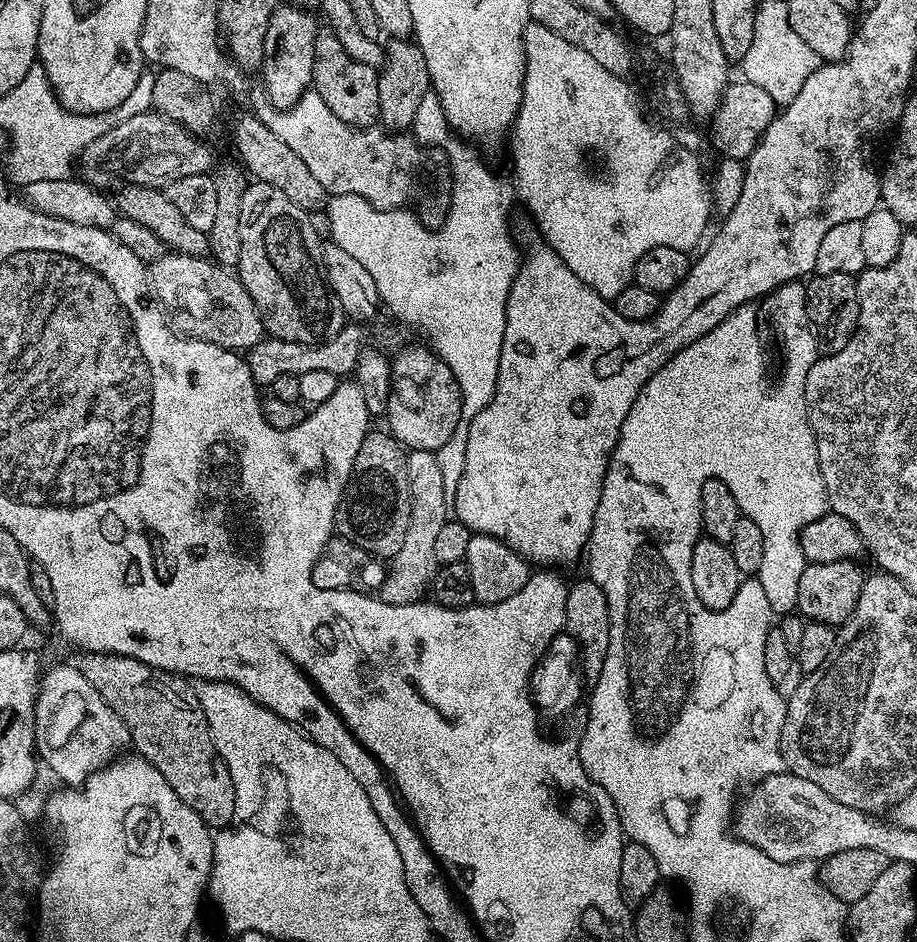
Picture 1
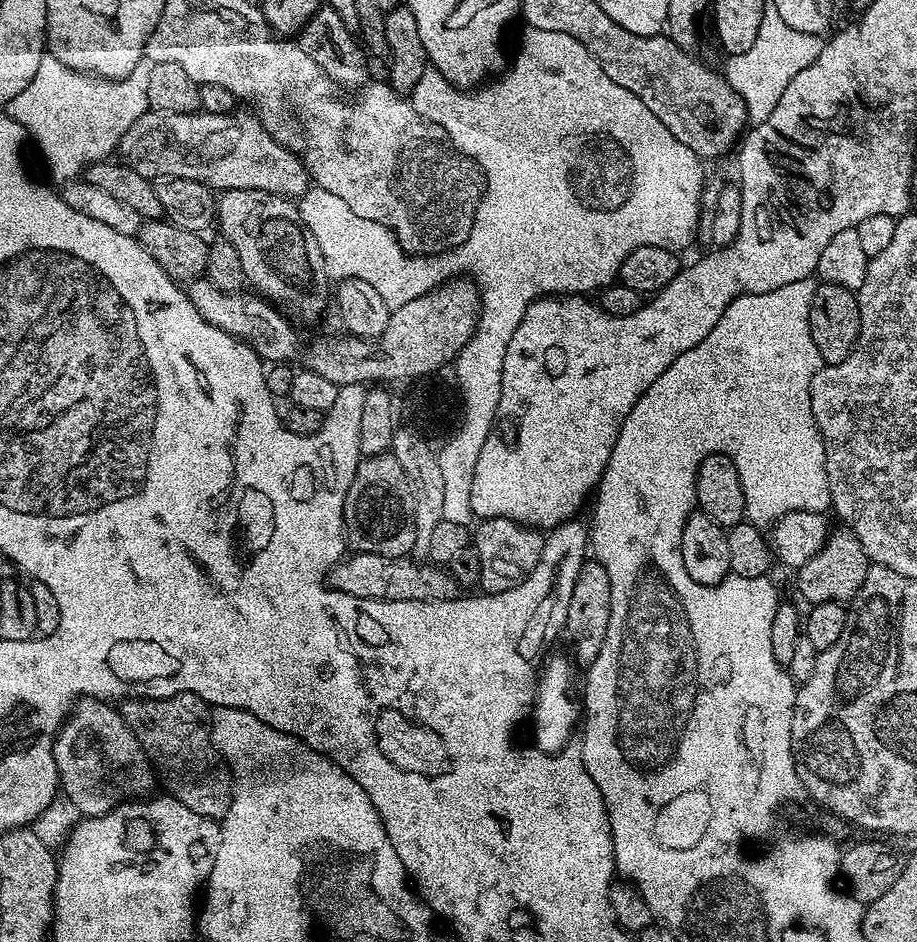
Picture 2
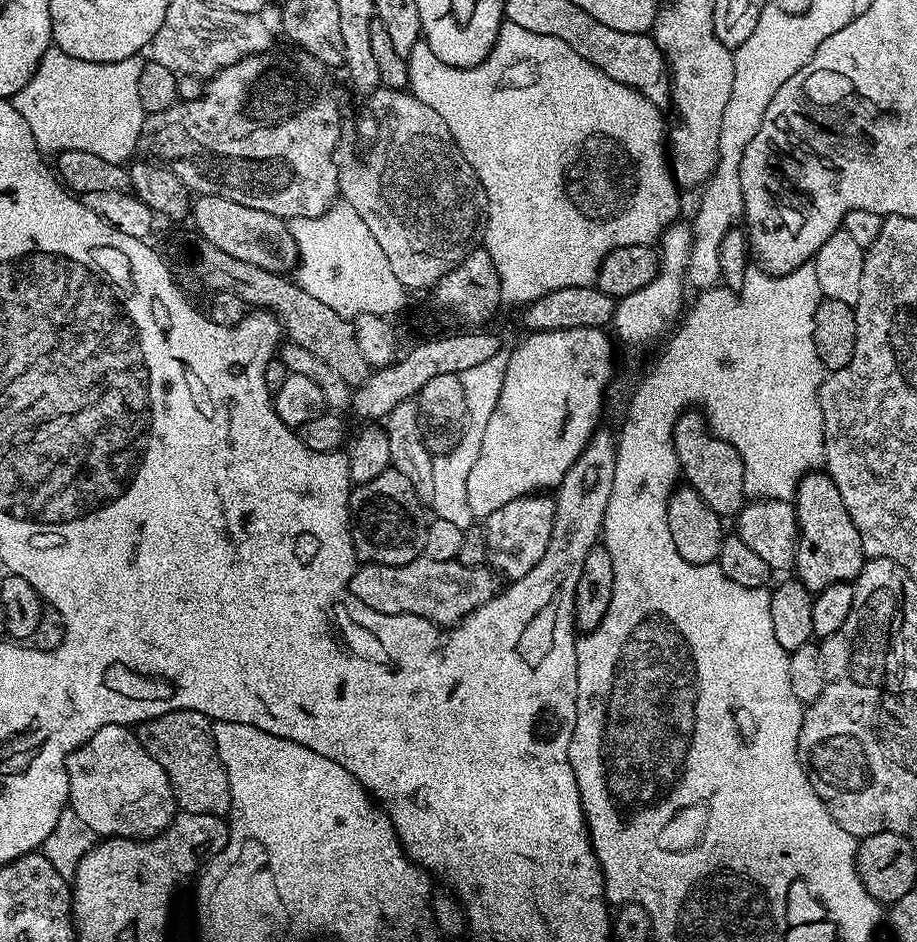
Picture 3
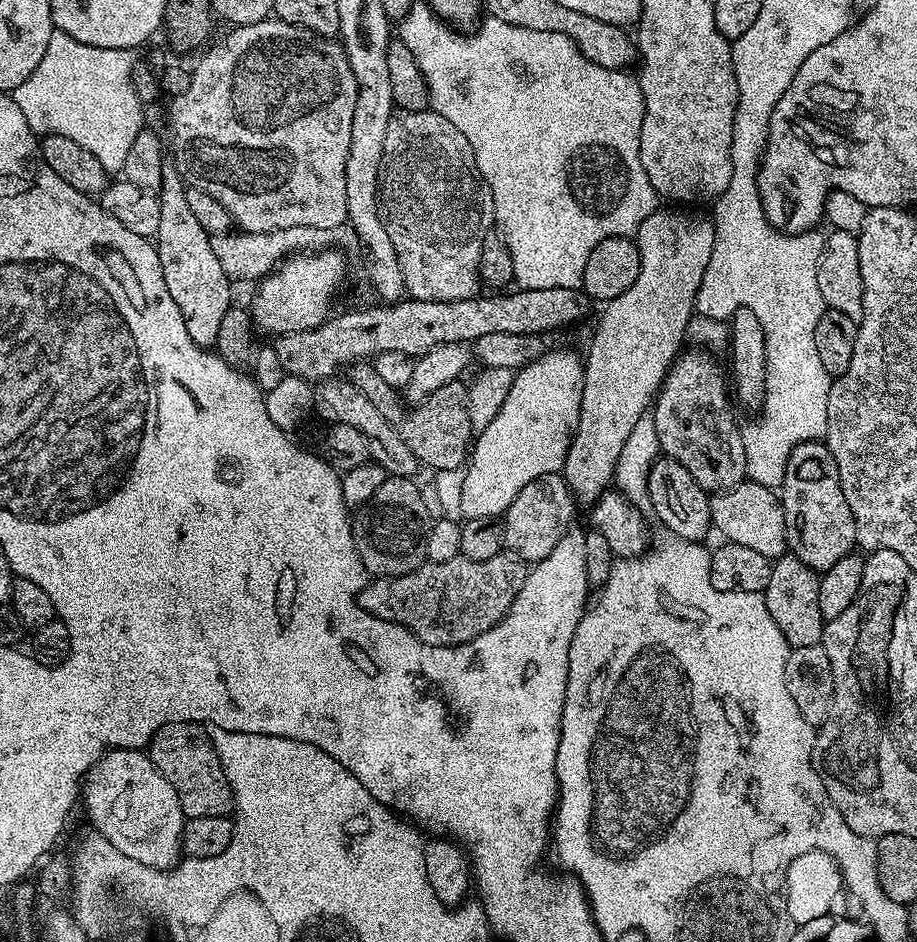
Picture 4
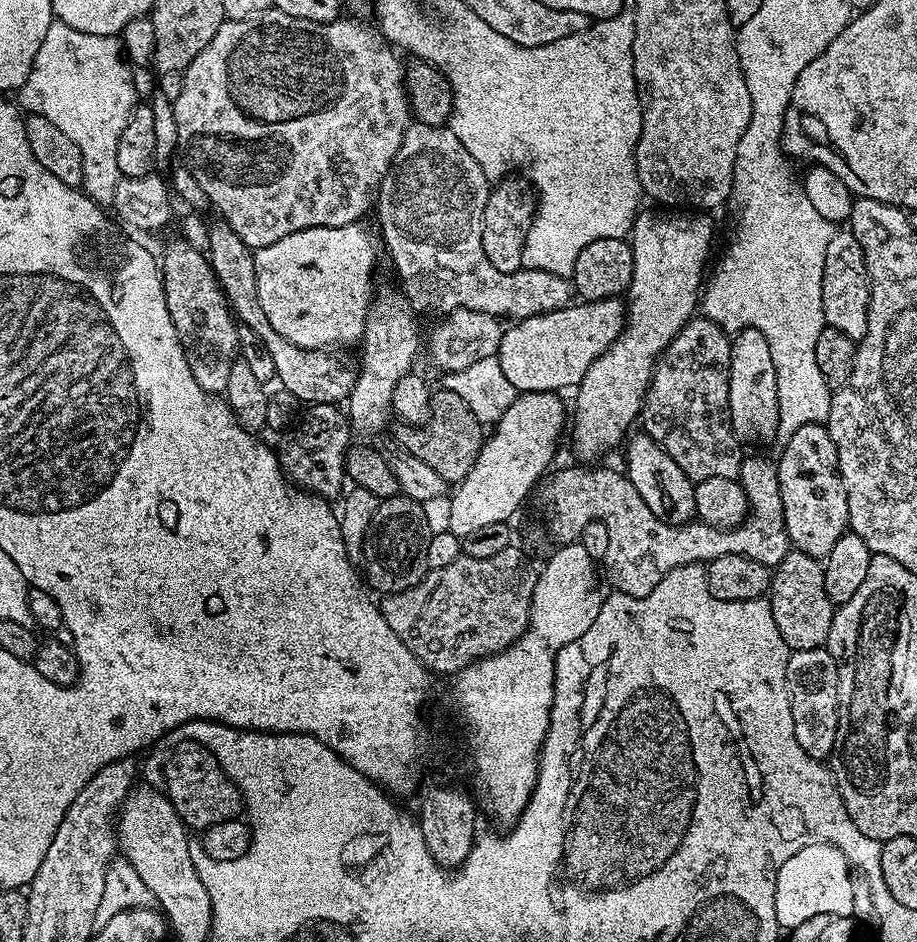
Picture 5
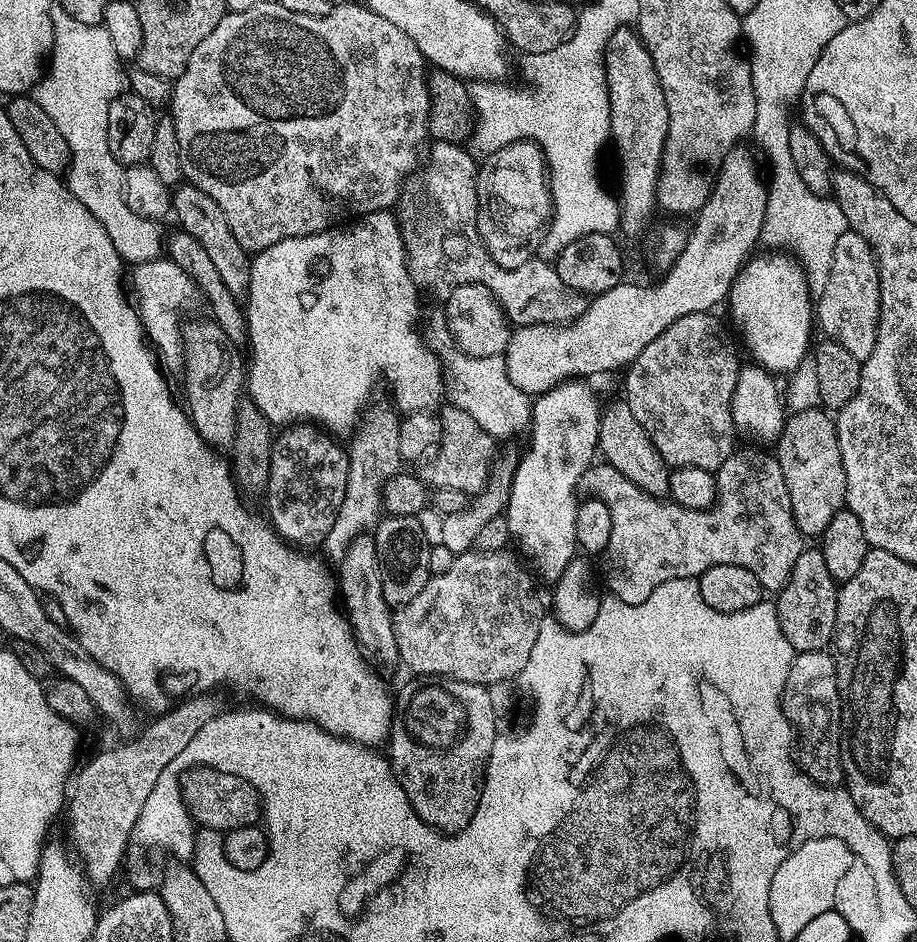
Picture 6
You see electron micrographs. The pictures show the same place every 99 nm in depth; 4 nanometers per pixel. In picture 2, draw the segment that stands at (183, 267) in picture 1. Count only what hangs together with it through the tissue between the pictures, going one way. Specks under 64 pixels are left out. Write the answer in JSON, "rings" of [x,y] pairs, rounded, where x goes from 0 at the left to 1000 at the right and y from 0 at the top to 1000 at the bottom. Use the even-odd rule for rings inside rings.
{"rings":[[[225,295],[208,298],[204,307],[206,318],[216,329],[216,333],[229,342],[229,346],[238,346],[238,350],[246,350],[256,361],[270,365],[282,376],[285,383],[315,385],[322,377],[326,377],[329,364],[325,359],[322,345],[301,325],[279,312],[269,314],[269,309],[243,310],[232,304]]]}

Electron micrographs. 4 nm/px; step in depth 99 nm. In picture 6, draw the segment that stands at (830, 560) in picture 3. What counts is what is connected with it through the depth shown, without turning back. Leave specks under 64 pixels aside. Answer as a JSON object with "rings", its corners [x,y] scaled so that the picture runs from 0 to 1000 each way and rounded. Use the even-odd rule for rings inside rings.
{"rings":[[[893,432],[864,437],[856,445],[851,466],[844,471],[844,483],[853,495],[853,507],[857,507],[857,520],[862,524],[870,563],[878,571],[897,570],[901,558],[905,558],[905,550],[923,535],[923,499],[918,495],[911,445]]]}

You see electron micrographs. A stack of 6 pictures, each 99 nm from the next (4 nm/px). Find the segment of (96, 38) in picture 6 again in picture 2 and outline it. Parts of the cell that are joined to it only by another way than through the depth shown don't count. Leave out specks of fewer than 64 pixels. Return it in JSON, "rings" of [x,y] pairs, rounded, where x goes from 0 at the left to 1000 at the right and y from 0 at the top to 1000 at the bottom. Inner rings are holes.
{"rings":[[[49,57],[46,66],[41,66],[41,75],[37,84],[23,96],[7,113],[8,121],[15,125],[24,135],[27,141],[39,152],[52,183],[61,191],[77,193],[95,179],[97,174],[106,174],[109,170],[119,169],[130,158],[133,146],[150,125],[155,125],[162,119],[161,99],[164,92],[164,74],[166,65],[158,62],[152,64],[132,85],[112,85],[110,81],[97,81],[94,76],[83,76],[81,73],[63,66],[55,57]]]}

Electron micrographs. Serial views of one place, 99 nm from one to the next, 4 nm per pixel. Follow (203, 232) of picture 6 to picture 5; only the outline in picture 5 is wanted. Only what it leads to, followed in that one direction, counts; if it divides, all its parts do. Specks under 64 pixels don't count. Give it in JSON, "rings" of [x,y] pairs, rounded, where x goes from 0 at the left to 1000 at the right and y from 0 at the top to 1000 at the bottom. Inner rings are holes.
{"rings":[[[231,236],[228,237],[227,242],[226,275],[244,310],[252,333],[269,351],[281,355],[281,359],[290,365],[291,372],[294,372],[294,377],[299,380],[300,402],[303,404],[304,411],[315,415],[333,430],[370,430],[372,427],[378,426],[382,414],[388,404],[388,395],[379,392],[366,379],[370,377],[363,376],[361,373],[321,367],[321,363],[308,359],[308,355],[303,355],[303,350],[299,350],[299,346],[294,346],[294,338],[290,338],[290,332],[286,330],[286,323],[281,321],[279,273],[276,264],[270,263],[268,257],[264,257],[264,253],[260,253],[260,248],[255,248],[255,244],[249,238]]]}

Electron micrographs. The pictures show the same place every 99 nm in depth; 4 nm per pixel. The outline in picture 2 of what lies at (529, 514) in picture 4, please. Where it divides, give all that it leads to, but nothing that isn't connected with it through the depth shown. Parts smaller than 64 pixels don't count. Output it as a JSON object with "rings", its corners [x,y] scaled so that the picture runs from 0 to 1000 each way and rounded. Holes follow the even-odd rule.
{"rings":[[[556,550],[525,551],[518,561],[513,573],[523,598],[521,624],[525,630],[561,626],[561,622],[565,622],[579,609],[582,601],[587,601],[593,583],[593,569],[586,562],[566,556],[564,552]]]}

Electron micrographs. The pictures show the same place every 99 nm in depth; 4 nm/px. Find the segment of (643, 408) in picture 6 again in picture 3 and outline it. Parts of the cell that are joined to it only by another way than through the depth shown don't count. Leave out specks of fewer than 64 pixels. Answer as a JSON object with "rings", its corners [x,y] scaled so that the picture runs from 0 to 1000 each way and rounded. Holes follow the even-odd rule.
{"rings":[[[747,435],[737,443],[733,468],[745,508],[750,508],[747,510],[749,517],[756,518],[766,533],[770,533],[770,537],[774,537],[774,541],[782,544],[786,550],[802,549],[814,534],[810,490],[803,475],[780,463],[771,446],[759,435]]]}

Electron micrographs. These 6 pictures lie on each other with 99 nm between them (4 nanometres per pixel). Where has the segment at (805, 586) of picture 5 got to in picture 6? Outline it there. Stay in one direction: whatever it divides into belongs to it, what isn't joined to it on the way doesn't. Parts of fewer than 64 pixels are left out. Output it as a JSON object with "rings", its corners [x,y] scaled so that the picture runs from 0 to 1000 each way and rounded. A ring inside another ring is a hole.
{"rings":[[[878,581],[877,586],[870,588],[870,597],[866,597],[866,605],[857,622],[844,638],[853,673],[869,693],[892,692],[902,689],[908,683],[912,670],[913,627],[914,618],[905,609],[905,605],[901,605],[901,592],[896,592],[893,581]]]}

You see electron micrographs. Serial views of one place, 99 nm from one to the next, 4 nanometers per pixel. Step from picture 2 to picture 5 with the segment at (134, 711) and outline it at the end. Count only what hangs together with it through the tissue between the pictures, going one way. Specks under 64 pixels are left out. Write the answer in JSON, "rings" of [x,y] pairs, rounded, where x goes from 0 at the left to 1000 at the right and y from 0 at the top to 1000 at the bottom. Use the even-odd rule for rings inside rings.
{"rings":[[[194,791],[186,795],[183,808],[179,811],[179,832],[183,850],[196,865],[206,880],[226,881],[243,870],[255,870],[261,867],[260,839],[249,832],[239,816],[234,815],[230,803],[209,791]]]}

